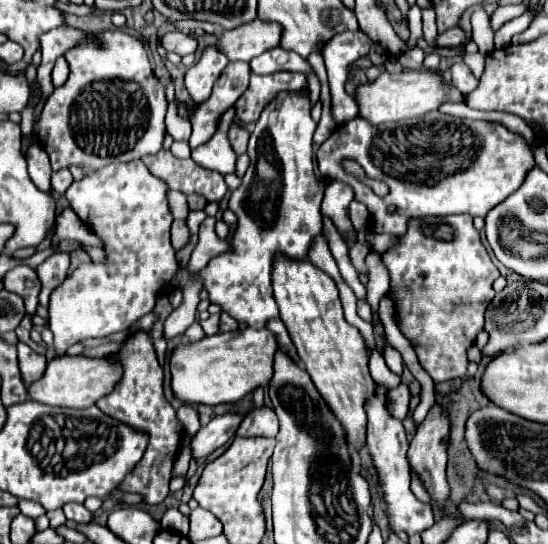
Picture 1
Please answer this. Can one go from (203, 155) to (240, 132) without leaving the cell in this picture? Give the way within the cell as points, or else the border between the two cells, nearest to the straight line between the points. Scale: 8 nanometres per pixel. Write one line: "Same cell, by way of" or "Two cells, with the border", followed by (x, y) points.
Two cells, with the border (234, 122), (230, 125), (228, 131), (228, 139), (230, 140), (230, 143), (232, 144), (234, 151), (239, 156)

